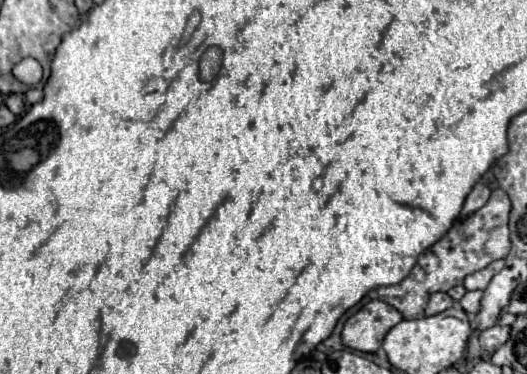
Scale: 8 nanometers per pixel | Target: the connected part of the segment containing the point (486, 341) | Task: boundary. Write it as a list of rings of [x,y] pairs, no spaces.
[[[495,325],[495,327],[479,333],[479,345],[481,345],[481,349],[495,353],[509,339],[509,333],[511,333],[509,325]]]

